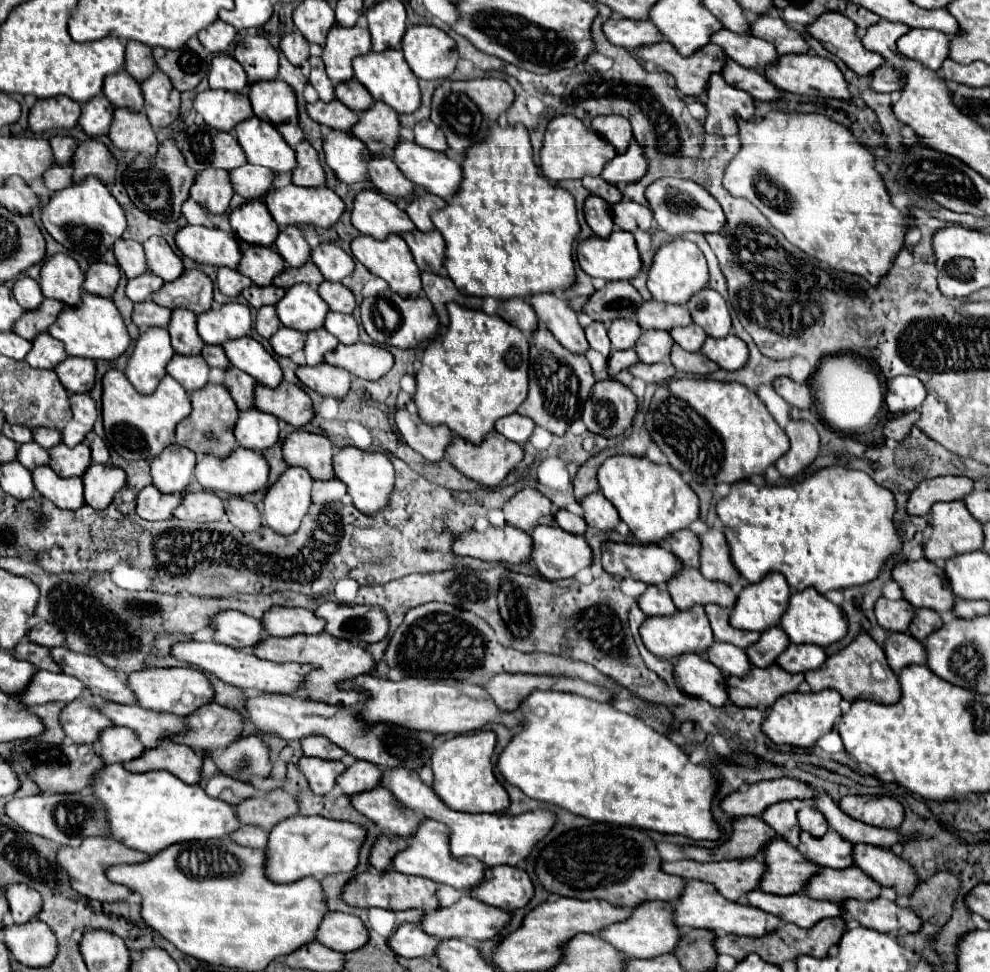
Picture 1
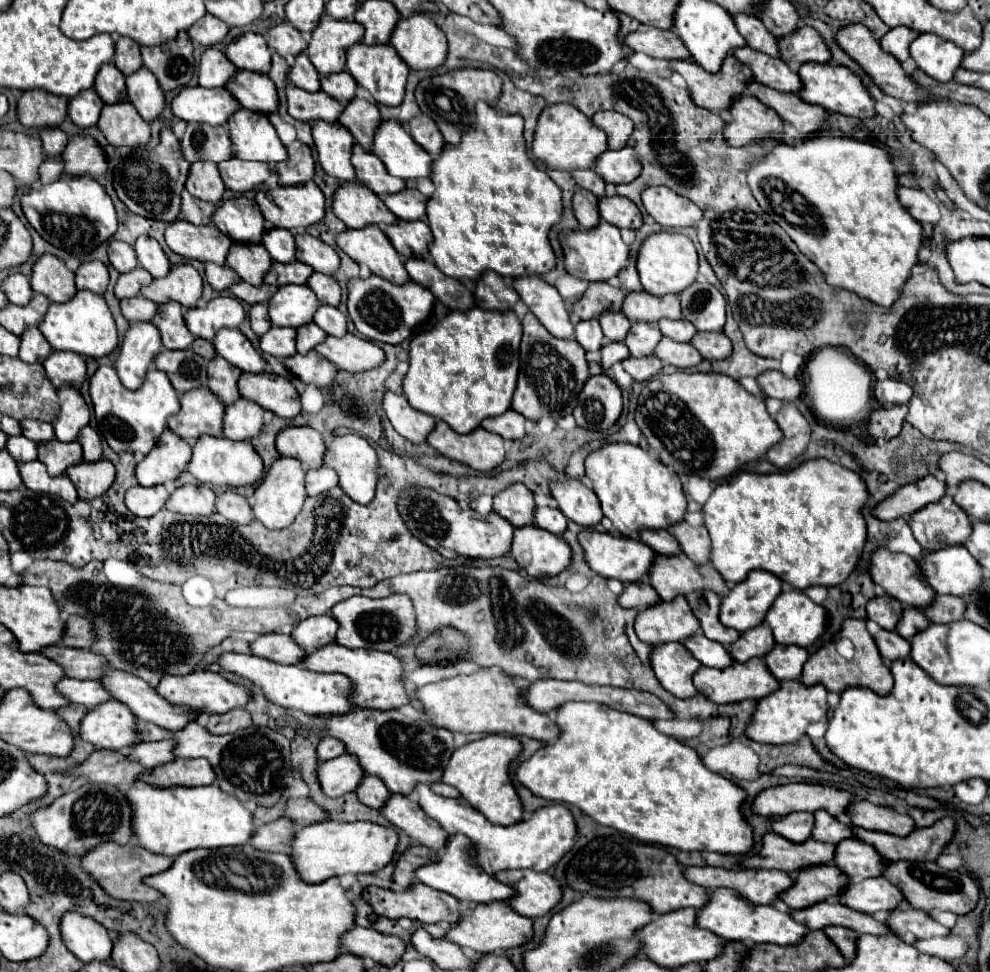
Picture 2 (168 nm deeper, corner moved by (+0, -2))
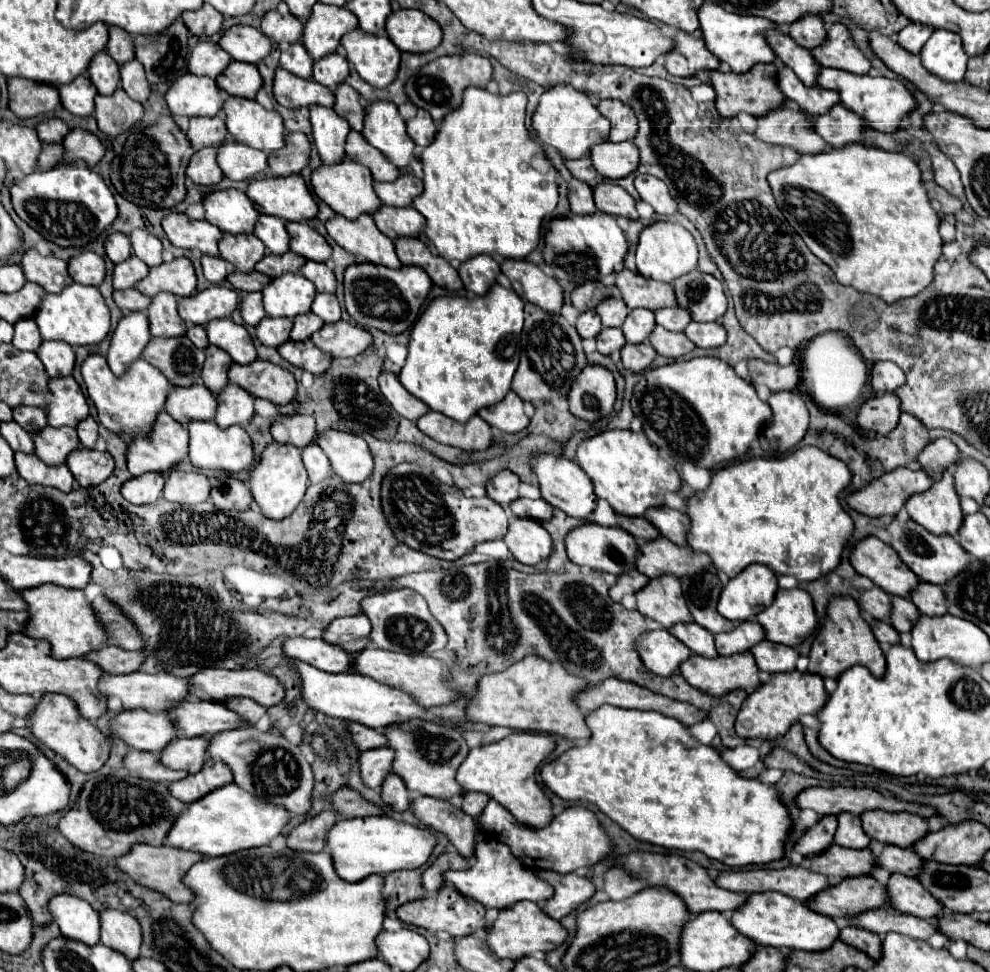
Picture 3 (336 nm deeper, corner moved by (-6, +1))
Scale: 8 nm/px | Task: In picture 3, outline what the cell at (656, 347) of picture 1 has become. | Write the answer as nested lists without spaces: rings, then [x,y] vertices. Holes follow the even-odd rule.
[[[636,308],[636,310],[630,310],[630,314],[622,326],[622,332],[630,344],[642,344],[648,340],[654,326],[656,326],[654,312],[644,310],[644,308]]]

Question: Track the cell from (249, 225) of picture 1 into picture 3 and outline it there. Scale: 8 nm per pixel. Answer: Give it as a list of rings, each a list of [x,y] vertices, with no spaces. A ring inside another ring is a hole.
[[[214,190],[204,198],[206,220],[228,234],[252,234],[260,218],[252,200],[240,190]]]

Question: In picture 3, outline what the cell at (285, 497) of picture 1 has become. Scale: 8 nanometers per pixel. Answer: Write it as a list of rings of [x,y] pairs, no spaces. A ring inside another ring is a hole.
[[[272,442],[262,452],[260,464],[256,464],[256,468],[250,472],[250,490],[252,490],[254,502],[258,504],[260,512],[270,520],[288,518],[302,502],[306,488],[308,488],[308,474],[302,464],[302,452],[290,444]]]

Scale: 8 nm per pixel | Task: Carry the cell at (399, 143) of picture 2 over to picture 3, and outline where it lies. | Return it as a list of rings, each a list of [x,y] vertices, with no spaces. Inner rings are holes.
[[[378,102],[366,108],[362,136],[398,168],[406,168],[416,160],[416,144],[410,140],[398,108],[390,102]]]

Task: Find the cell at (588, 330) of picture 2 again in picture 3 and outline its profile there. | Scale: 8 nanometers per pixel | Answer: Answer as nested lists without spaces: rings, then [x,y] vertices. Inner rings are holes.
[[[582,312],[576,322],[576,330],[582,338],[596,338],[602,330],[600,316],[596,312]]]

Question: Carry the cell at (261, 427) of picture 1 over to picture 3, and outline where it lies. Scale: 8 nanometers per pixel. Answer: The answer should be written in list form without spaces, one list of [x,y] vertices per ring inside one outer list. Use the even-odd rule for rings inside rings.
[[[228,384],[226,390],[222,390],[222,394],[218,396],[218,412],[214,418],[216,424],[220,428],[230,428],[234,424],[246,426],[256,414],[254,402],[256,398],[250,392],[246,392],[238,384]]]

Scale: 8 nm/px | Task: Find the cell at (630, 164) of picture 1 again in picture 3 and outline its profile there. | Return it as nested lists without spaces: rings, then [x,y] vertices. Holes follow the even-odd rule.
[[[632,142],[596,144],[590,150],[590,158],[592,158],[592,164],[598,170],[598,174],[602,178],[610,178],[610,180],[626,178],[628,174],[636,172],[636,168],[640,164],[638,148]]]

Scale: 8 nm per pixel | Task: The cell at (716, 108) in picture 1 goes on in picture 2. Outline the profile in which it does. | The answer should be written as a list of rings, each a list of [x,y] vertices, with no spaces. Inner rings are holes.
[[[738,97],[730,107],[730,113],[734,121],[728,123],[724,129],[724,137],[730,145],[740,147],[764,137],[772,137],[778,143],[794,145],[794,141],[784,139],[782,117],[764,103],[760,103],[756,97]]]

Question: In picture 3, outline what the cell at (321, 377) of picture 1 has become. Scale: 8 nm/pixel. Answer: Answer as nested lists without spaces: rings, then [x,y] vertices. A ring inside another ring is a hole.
[[[288,340],[286,344],[282,344],[278,348],[278,352],[292,366],[298,366],[298,368],[302,368],[306,372],[312,372],[314,376],[320,376],[332,364],[332,358],[326,356],[326,352],[322,352],[320,348],[316,348],[312,344],[312,340],[304,340],[304,342]]]

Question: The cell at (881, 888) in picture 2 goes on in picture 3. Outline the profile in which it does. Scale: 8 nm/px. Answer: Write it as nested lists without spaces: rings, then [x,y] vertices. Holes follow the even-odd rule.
[[[892,874],[886,884],[888,894],[888,906],[902,912],[902,914],[914,914],[918,918],[934,918],[938,912],[942,912],[942,904],[934,900],[922,884],[918,884],[916,878],[908,878],[904,874]]]

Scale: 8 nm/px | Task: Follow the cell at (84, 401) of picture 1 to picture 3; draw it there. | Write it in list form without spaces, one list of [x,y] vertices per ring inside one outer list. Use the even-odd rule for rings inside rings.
[[[58,378],[58,380],[50,380],[50,404],[46,408],[48,414],[48,424],[54,428],[62,428],[62,426],[72,426],[76,428],[78,422],[88,418],[88,404],[86,398],[80,390],[80,386],[76,384],[74,378]]]

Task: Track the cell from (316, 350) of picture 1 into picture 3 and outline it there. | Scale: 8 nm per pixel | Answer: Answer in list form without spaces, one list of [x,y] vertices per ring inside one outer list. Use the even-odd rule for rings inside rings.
[[[312,312],[302,314],[302,316],[298,316],[298,318],[294,320],[294,328],[292,328],[292,332],[290,332],[290,340],[294,340],[294,342],[304,342],[304,340],[308,340],[314,332],[318,332],[322,326],[324,326],[324,322],[322,322],[322,318],[318,318],[316,314],[312,314]]]

